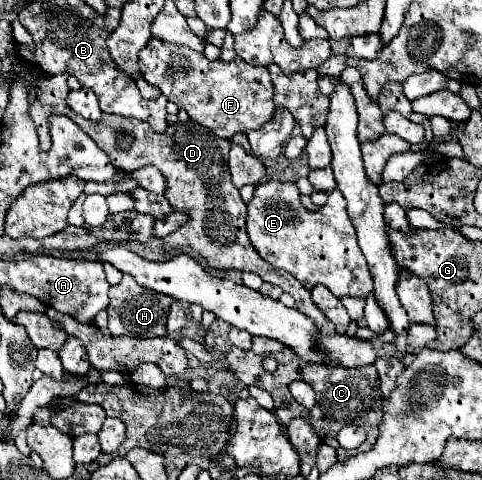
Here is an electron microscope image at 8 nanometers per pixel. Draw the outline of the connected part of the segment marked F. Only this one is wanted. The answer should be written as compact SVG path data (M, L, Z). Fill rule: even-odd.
M151 38L139 52L139 68L149 84L157 86L163 96L183 108L193 122L209 128L219 138L231 140L237 132L259 130L273 120L277 110L273 104L273 82L269 70L265 66L247 64L241 58L233 58L231 62L211 62L203 52L177 48L175 44Z

